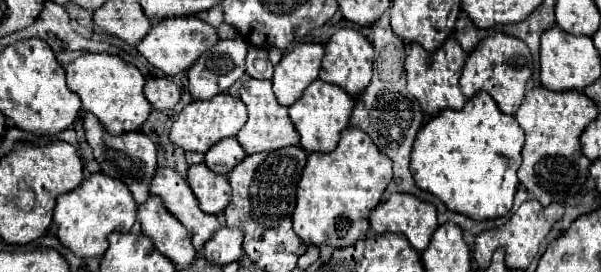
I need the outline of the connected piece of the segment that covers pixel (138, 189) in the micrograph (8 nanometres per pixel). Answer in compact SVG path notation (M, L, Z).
M86 114L84 130L86 130L86 142L92 146L94 158L100 164L102 172L122 180L130 188L136 204L142 204L148 198L150 182L158 170L156 146L152 144L152 140L148 136L144 136L142 132L124 132L124 134L112 136L98 124L98 120L92 114Z

